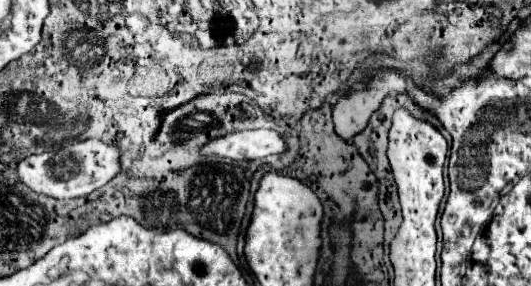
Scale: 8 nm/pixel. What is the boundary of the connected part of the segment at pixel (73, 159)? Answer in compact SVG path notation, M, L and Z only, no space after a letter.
M78 141L58 151L44 151L38 155L28 155L16 165L16 177L24 183L30 191L48 195L54 199L72 199L88 195L102 185L106 185L116 173L120 171L118 163L118 149L114 145L106 145L102 141Z

